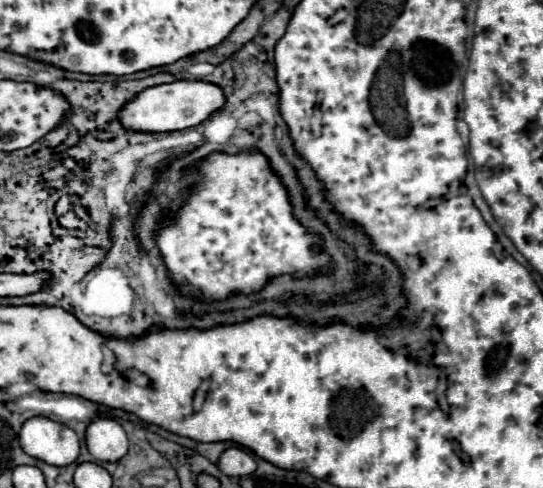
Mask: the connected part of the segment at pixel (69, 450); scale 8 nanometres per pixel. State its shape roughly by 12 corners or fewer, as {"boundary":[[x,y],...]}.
{"boundary":[[43,416],[23,424],[29,456],[67,466],[79,456],[77,434]]}

